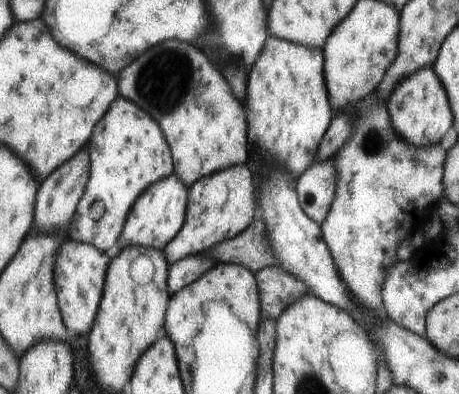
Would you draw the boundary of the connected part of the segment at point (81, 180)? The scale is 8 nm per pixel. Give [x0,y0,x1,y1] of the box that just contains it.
[32,149,88,235]

